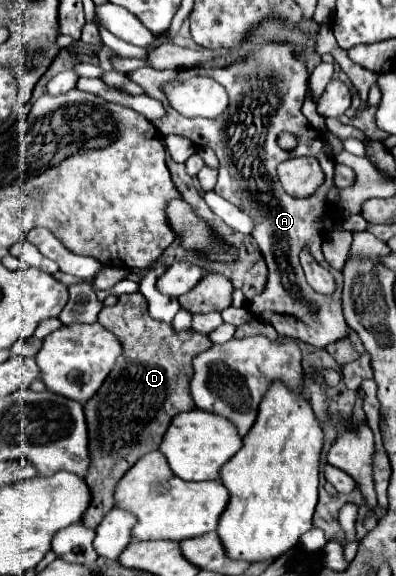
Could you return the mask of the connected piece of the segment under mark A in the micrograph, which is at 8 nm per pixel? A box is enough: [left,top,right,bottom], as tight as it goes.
[132,45,346,349]

